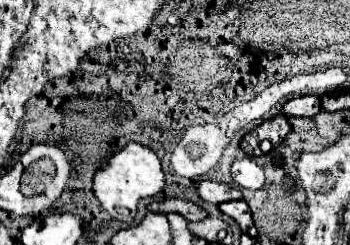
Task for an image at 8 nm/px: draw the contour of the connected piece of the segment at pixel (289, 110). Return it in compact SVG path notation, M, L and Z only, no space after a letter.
M317 96L293 98L293 100L289 100L289 102L281 108L281 114L283 114L283 116L297 116L297 118L313 118L317 112L321 112L319 98L317 98Z

